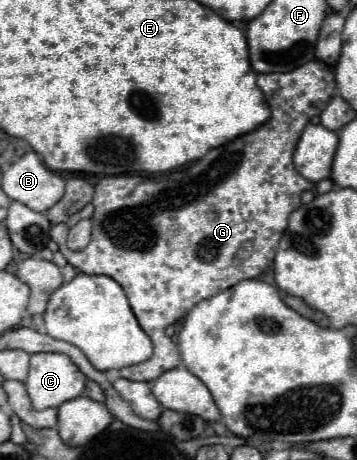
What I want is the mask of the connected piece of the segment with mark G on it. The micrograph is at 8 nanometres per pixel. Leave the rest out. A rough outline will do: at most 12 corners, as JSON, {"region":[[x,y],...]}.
{"region":[[259,74],[265,124],[185,170],[103,176],[59,248],[163,330],[273,262],[313,182],[293,150],[335,94]]}

